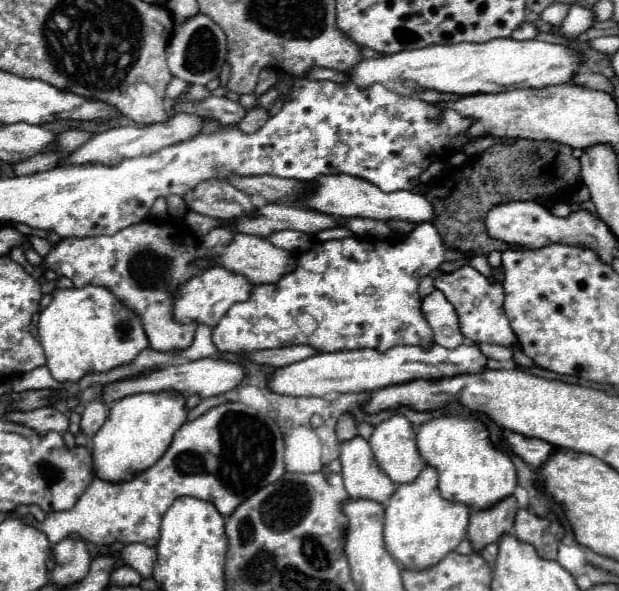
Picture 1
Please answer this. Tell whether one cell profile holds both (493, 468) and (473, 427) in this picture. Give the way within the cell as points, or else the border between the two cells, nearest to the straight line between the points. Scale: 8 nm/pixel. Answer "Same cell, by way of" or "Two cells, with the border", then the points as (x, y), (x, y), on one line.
Same cell, by way of (486, 453)

